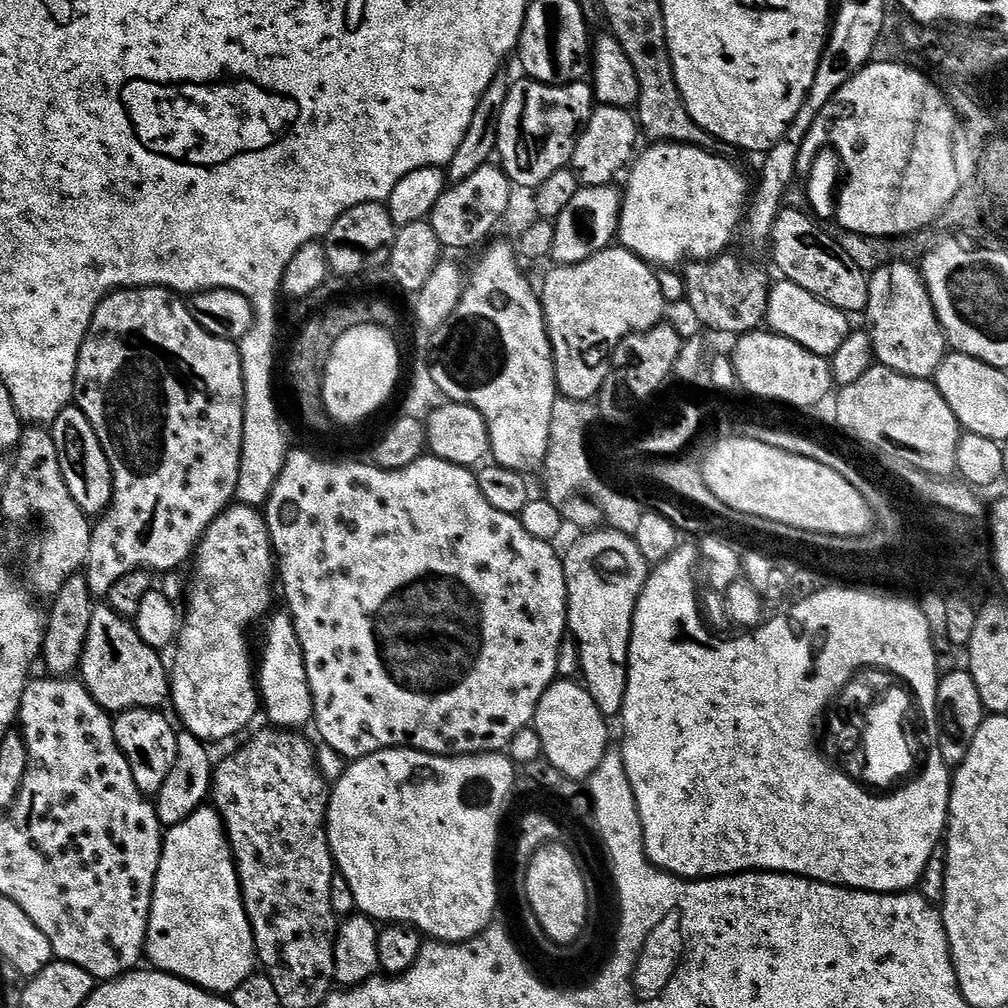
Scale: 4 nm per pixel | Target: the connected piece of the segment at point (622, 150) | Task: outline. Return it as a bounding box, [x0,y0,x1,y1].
[570,104,638,188]

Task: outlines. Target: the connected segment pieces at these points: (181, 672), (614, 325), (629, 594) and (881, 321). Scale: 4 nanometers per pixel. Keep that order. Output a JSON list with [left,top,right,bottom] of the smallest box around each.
[[170,502,278,741],[539,246,666,400],[562,526,650,718],[866,262,946,380]]

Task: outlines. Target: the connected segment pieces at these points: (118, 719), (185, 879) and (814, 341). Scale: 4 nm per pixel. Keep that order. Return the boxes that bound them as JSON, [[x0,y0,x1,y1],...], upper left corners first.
[[112,708,178,798],[146,806,257,994],[767,278,850,358]]

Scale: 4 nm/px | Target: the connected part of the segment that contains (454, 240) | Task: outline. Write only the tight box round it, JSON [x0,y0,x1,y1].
[430,162,514,249]

